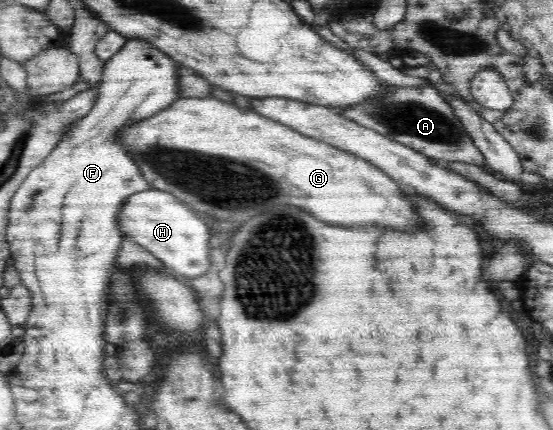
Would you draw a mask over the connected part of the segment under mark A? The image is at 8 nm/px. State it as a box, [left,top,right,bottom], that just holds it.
[338,86,484,165]

